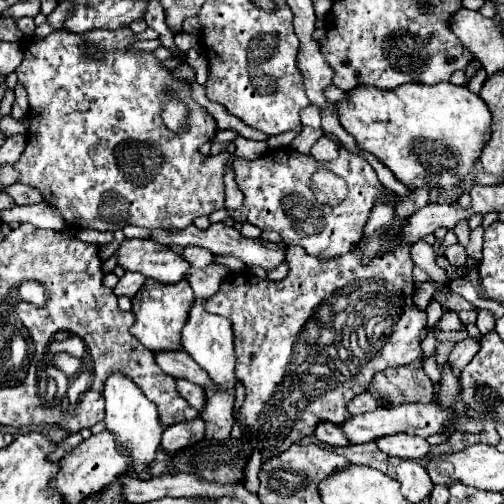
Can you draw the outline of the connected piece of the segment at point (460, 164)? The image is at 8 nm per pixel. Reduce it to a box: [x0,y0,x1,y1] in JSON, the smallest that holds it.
[336,82,492,190]

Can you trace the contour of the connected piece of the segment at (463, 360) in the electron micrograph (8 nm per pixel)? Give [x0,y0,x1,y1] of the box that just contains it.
[446,338,480,370]

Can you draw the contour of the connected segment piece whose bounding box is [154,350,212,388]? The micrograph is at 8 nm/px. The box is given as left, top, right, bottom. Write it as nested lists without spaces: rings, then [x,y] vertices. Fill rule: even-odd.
[[[184,350],[156,352],[154,360],[162,368],[162,372],[166,372],[166,374],[170,374],[174,378],[192,380],[194,384],[198,384],[202,388],[210,388],[212,386],[212,382],[208,380],[208,374],[204,370],[200,370],[200,366],[196,362],[192,362],[192,358]]]

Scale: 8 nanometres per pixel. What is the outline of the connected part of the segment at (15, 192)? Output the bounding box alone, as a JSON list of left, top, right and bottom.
[4,182,42,204]

